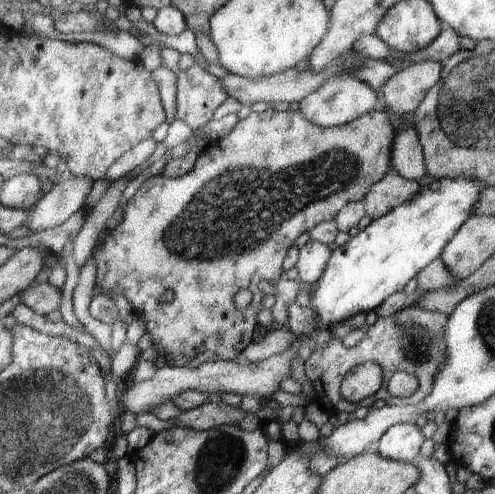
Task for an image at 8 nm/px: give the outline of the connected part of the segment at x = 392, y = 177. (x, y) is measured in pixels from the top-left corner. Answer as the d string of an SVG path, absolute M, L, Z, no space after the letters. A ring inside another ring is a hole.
M389 171L362 200L364 214L371 220L378 219L400 204L409 202L420 189L415 181L402 179L397 172Z

